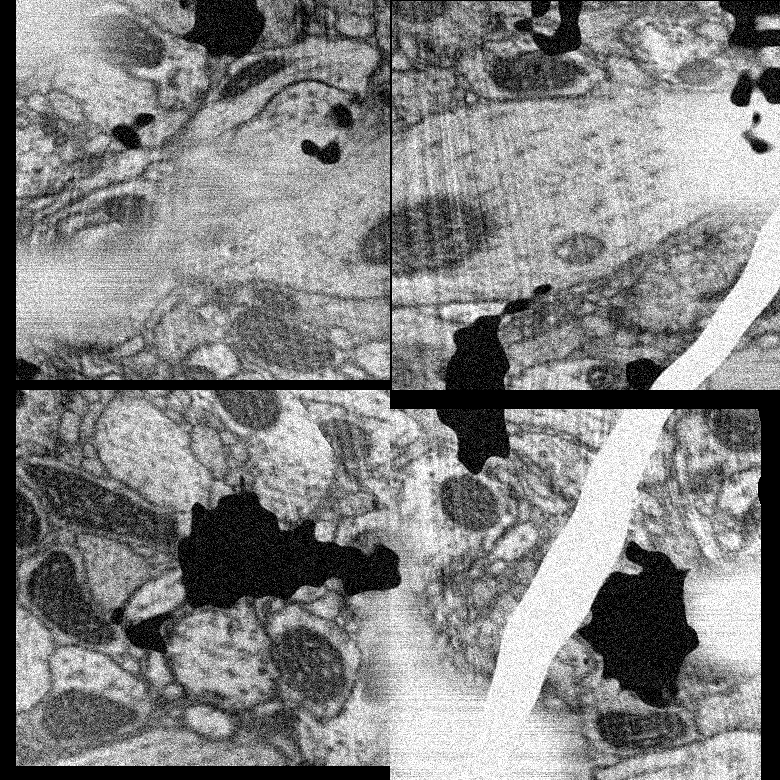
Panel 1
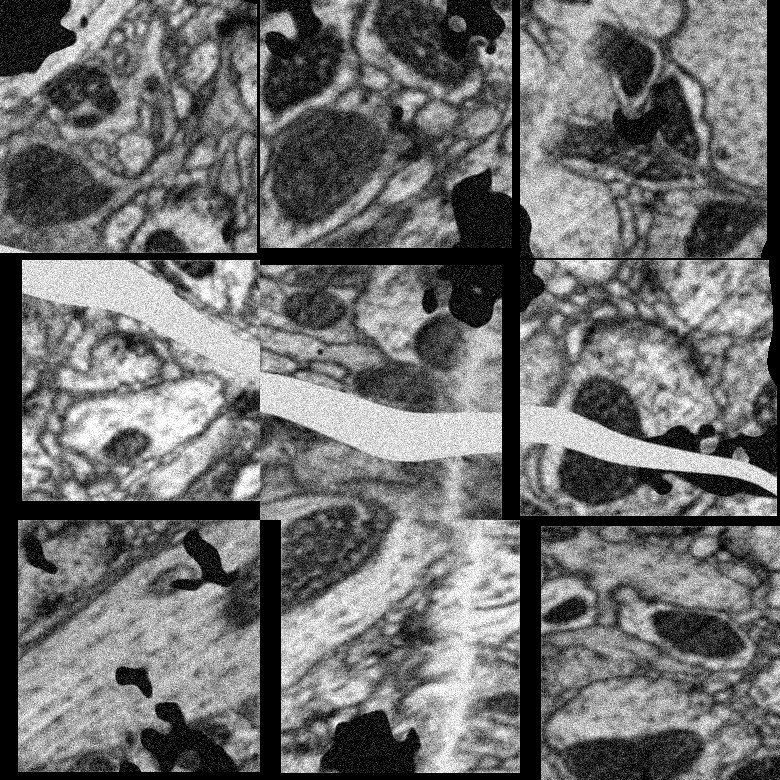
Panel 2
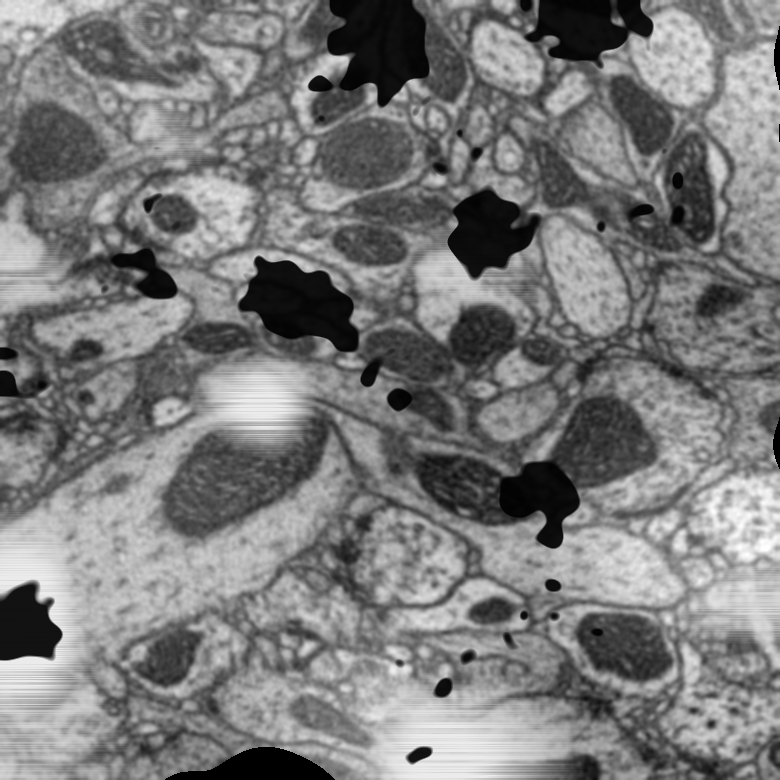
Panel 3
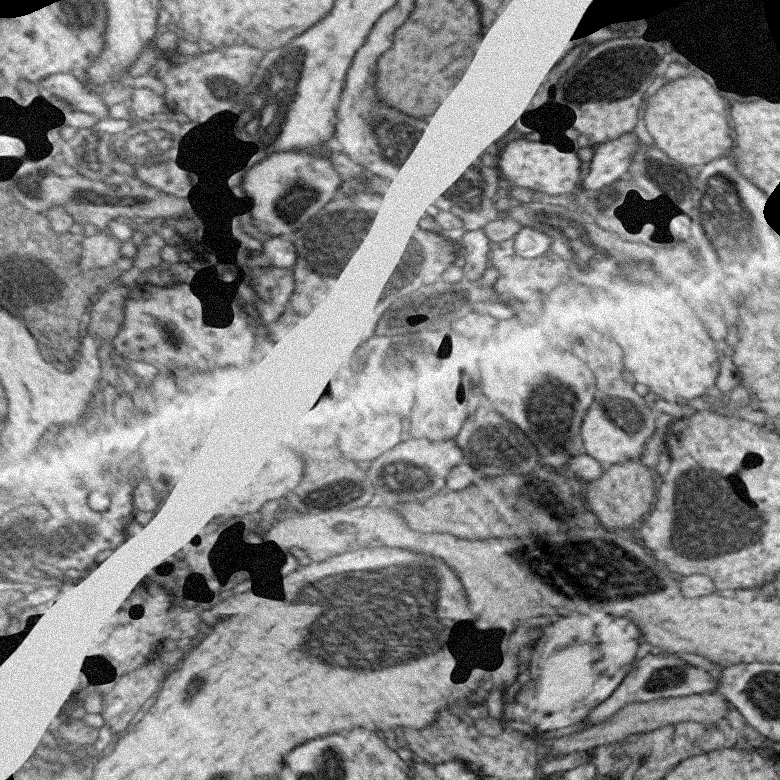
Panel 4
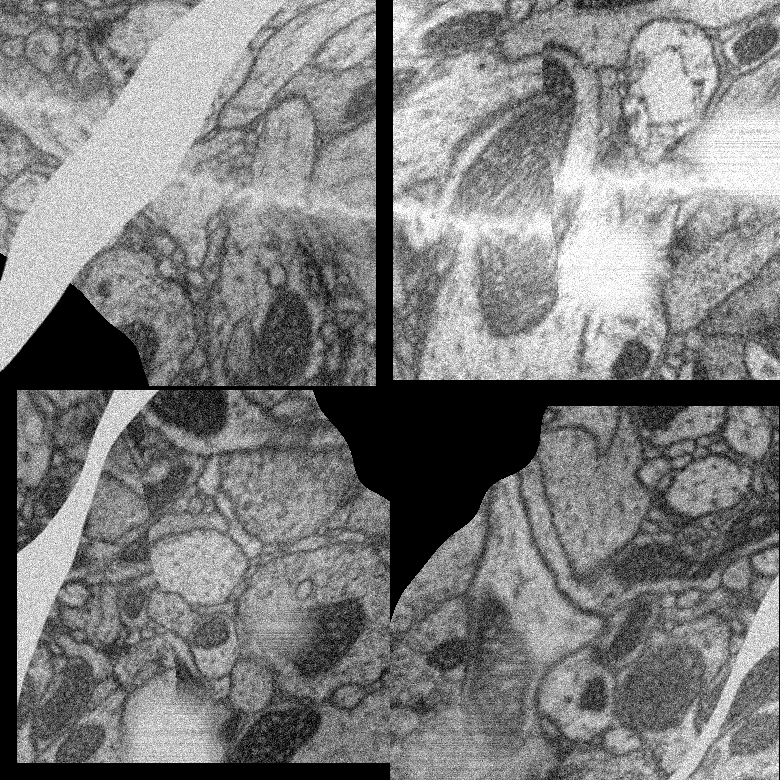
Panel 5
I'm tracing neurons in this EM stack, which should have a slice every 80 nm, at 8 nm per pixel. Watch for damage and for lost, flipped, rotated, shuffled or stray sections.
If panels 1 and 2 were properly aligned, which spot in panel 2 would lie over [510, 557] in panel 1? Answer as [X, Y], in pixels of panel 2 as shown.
[133, 202]

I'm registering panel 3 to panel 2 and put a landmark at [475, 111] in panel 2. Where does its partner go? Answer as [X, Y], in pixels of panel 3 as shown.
[468, 117]

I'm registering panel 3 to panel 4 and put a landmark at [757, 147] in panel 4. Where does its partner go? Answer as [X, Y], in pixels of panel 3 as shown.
[740, 105]

